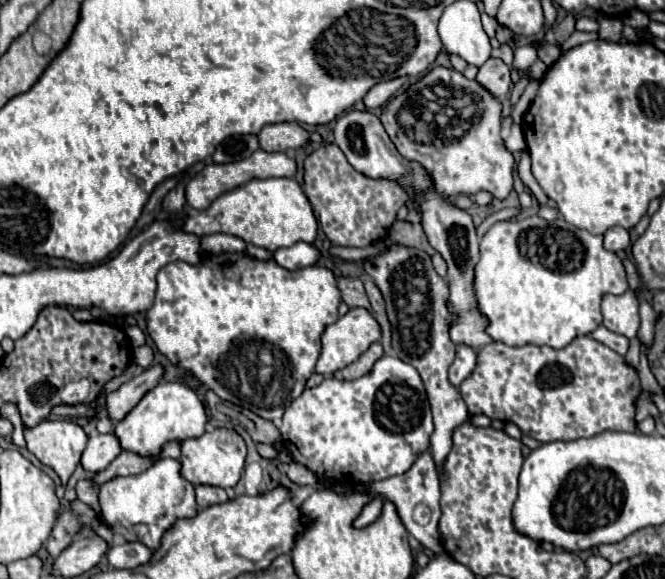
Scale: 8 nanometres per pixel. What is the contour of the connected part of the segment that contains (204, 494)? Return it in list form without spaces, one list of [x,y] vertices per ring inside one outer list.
[[[195,486],[195,492],[197,492],[197,504],[201,508],[213,506],[213,504],[221,504],[221,502],[229,500],[225,490],[217,488],[217,486]]]

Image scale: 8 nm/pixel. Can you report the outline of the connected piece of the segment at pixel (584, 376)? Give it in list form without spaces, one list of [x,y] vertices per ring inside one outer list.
[[[577,336],[571,344],[561,350],[549,346],[505,346],[503,342],[491,342],[477,352],[475,372],[463,380],[459,392],[469,408],[469,414],[485,414],[491,420],[511,422],[519,430],[539,442],[555,440],[579,440],[591,438],[605,430],[611,432],[635,432],[635,400],[641,394],[639,376],[633,366],[625,362],[623,356],[599,344],[591,336]]]

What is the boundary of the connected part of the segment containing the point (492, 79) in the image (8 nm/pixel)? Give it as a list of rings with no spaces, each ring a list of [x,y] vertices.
[[[489,58],[483,66],[479,66],[477,82],[485,86],[495,98],[503,98],[509,94],[511,86],[511,70],[499,58]]]

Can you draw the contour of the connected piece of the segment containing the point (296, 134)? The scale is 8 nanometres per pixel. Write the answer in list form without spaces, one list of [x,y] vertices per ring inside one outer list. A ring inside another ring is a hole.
[[[297,122],[269,124],[259,132],[257,138],[265,152],[285,152],[289,148],[299,148],[305,142],[321,140],[318,133],[303,130]]]

